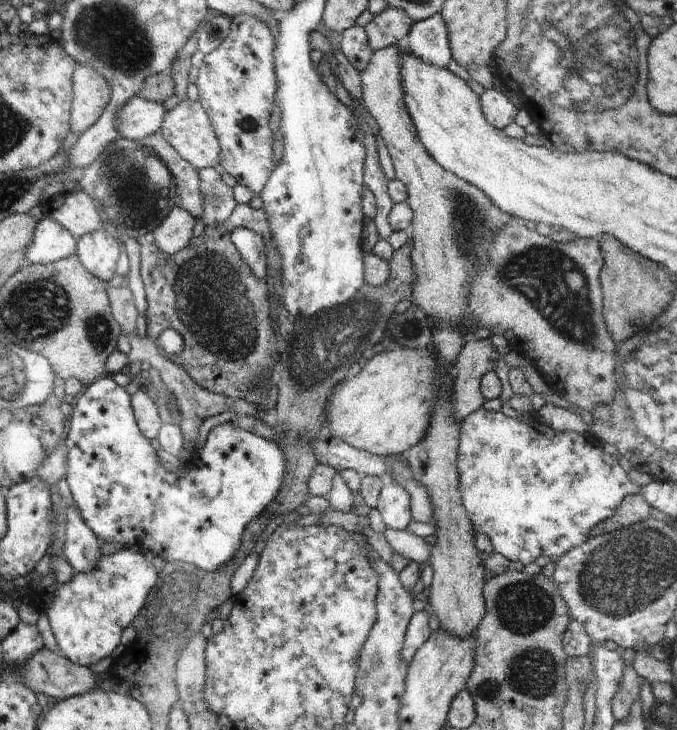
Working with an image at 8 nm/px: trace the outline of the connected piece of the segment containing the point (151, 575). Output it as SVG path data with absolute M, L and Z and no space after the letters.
M120 549L115 553L101 556L94 570L74 573L70 582L62 584L50 595L47 617L51 626L57 648L73 663L89 667L102 658L110 656L112 650L121 643L124 626L132 625L133 620L144 608L146 598L150 598L151 589L158 582L158 572L152 565L151 556L138 549Z

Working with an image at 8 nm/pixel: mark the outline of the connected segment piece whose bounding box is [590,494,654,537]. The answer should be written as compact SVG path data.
M628 494L620 503L618 510L610 518L599 522L590 530L590 537L620 530L631 524L642 522L642 520L652 517L653 509L640 494L634 494L634 496Z

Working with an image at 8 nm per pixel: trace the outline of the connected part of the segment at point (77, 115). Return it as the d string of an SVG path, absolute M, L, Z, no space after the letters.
M75 65L72 75L73 102L71 104L71 131L86 132L104 112L111 92L102 76L88 66Z

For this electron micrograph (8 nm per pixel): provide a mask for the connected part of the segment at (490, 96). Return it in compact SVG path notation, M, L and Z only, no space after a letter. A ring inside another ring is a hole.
M488 89L479 96L485 119L498 130L514 123L518 108L499 90Z

